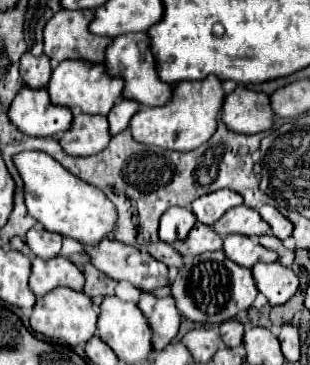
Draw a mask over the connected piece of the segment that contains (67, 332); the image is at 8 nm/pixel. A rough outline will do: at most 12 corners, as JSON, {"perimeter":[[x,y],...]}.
{"perimeter":[[59,287],[37,299],[29,325],[69,347],[95,335],[85,293]]}

